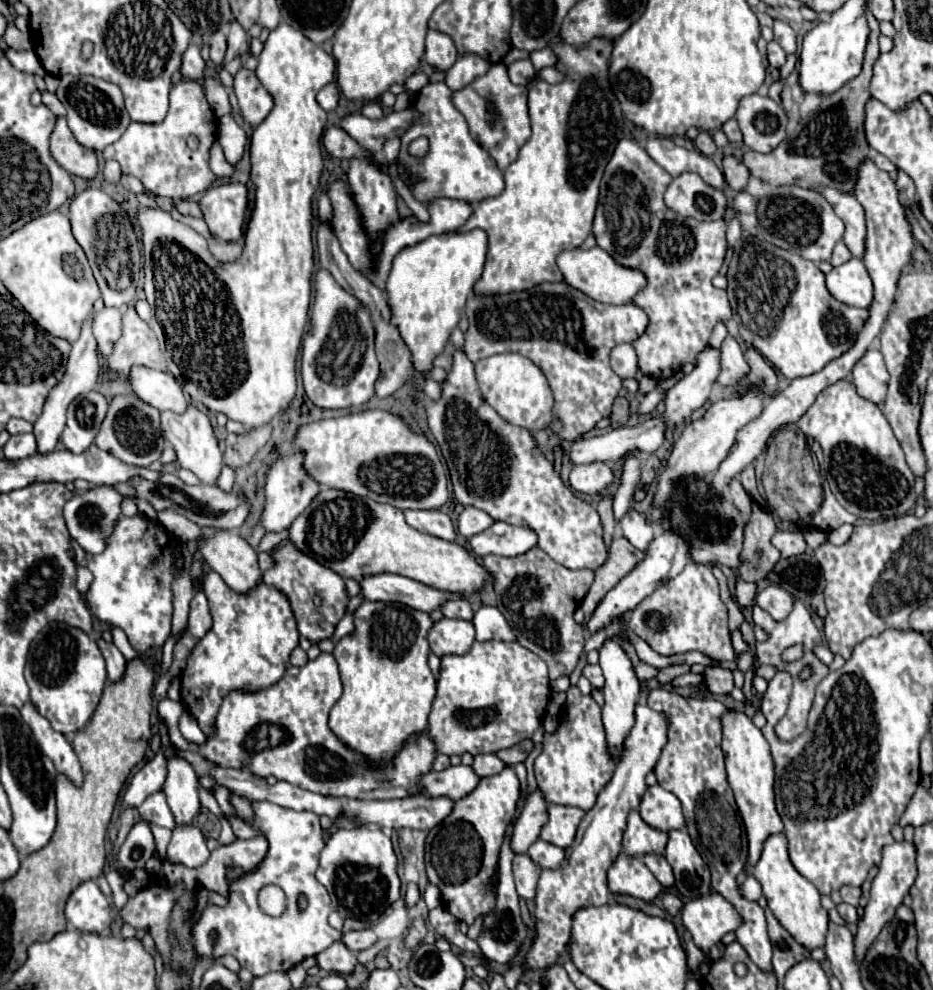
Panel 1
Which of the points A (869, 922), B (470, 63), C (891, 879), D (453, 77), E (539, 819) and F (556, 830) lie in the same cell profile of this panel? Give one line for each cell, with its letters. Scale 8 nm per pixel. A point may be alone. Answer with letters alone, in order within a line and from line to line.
A C
B D
E
F

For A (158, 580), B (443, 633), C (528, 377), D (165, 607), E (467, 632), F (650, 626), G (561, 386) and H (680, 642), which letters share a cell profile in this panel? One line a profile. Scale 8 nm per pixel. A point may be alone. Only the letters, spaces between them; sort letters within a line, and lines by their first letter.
A D
B E
C
F H
G

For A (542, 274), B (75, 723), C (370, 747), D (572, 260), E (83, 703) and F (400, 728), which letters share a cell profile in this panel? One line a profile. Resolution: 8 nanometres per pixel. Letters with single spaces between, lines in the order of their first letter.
A
B E
C F
D

